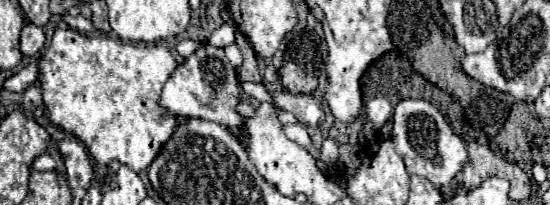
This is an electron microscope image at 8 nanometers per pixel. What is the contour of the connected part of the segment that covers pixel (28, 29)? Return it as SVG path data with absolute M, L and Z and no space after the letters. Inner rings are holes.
M24 25L22 27L22 37L20 37L20 51L24 55L38 55L44 47L44 31L38 25Z

